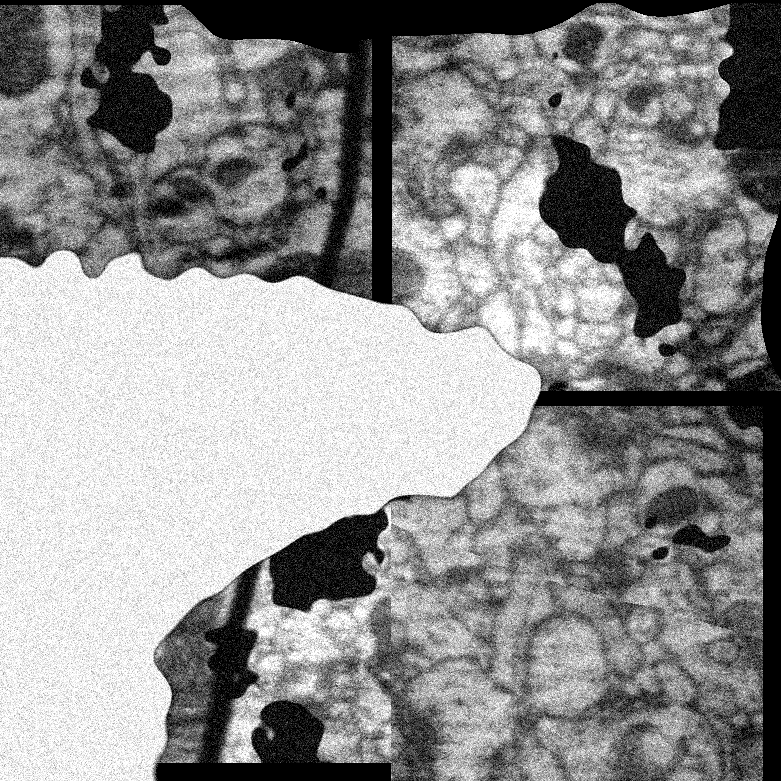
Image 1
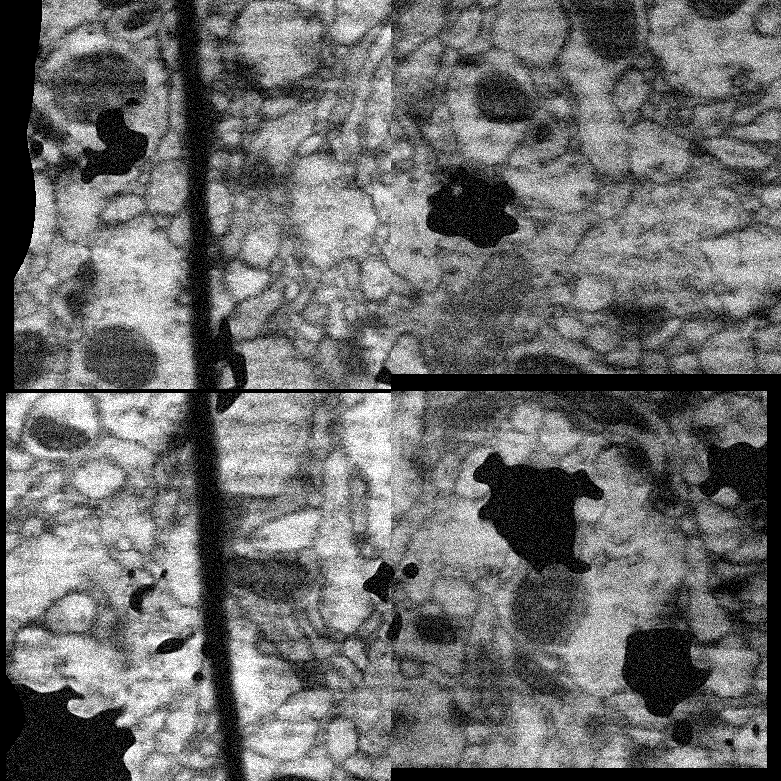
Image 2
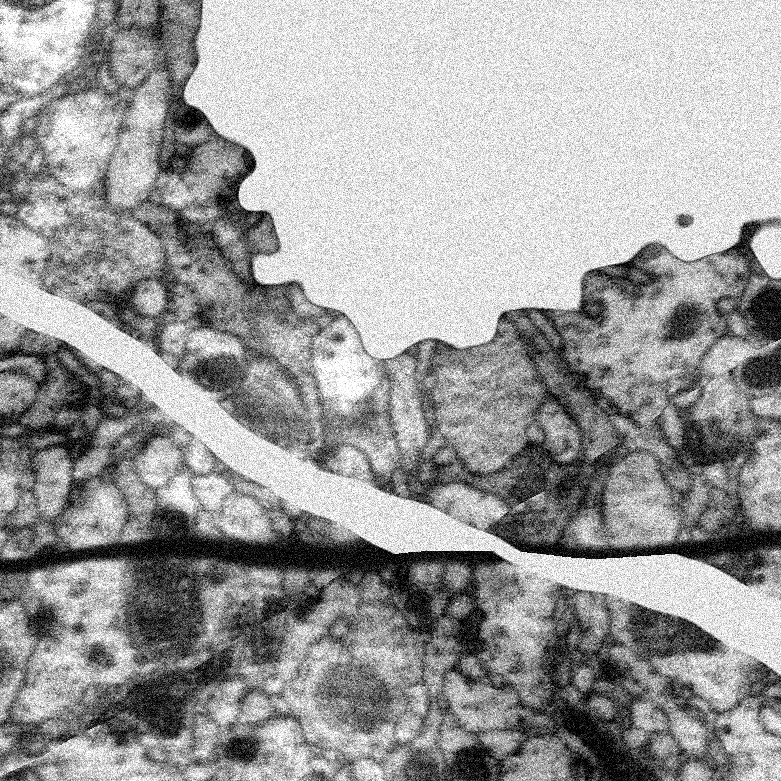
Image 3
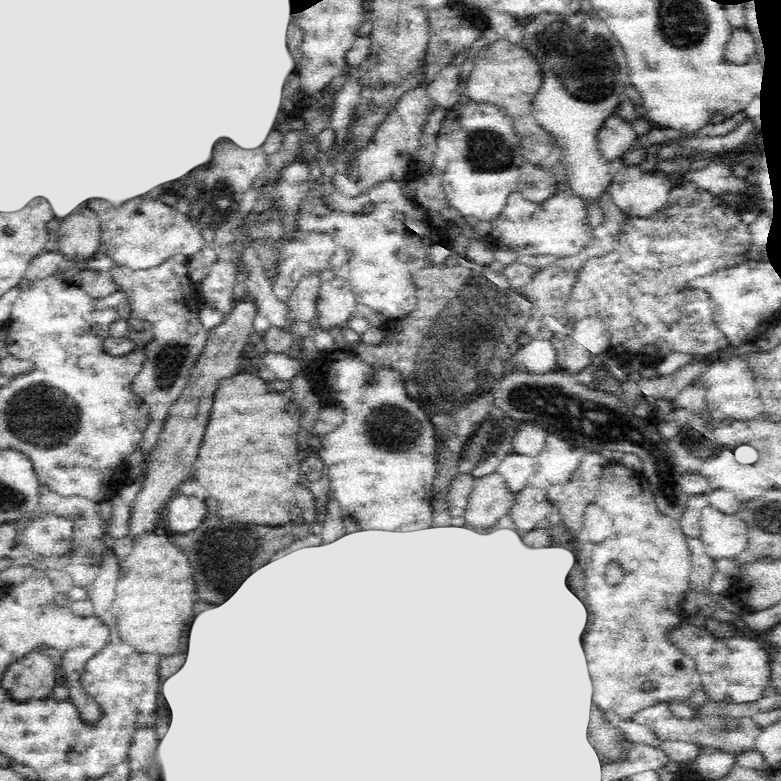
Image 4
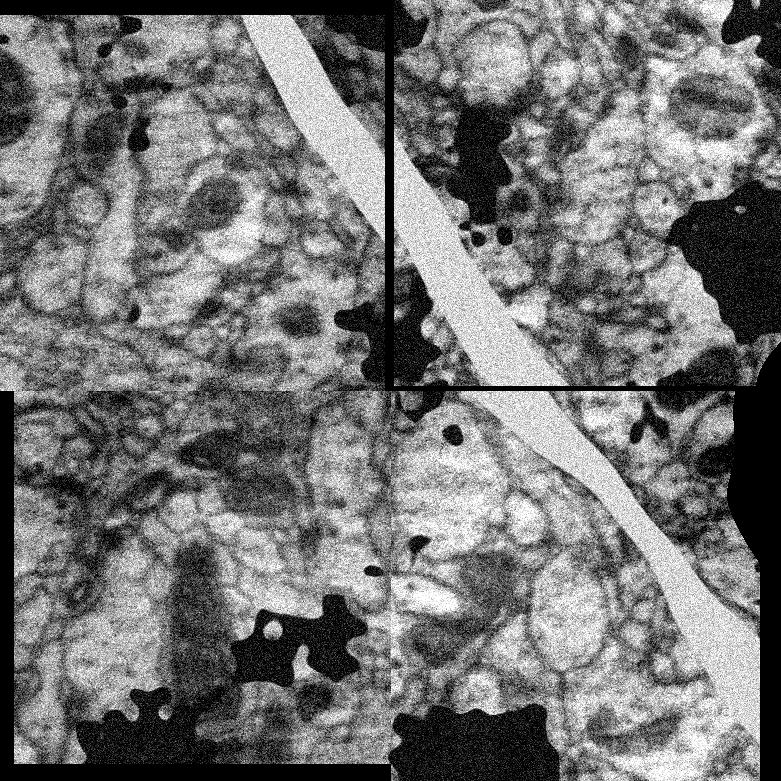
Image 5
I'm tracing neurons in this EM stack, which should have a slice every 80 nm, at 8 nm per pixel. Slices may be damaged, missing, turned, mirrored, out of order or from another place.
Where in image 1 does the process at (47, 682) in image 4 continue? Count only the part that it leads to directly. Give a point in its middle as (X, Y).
(677, 687)

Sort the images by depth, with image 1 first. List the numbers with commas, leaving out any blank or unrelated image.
1, 3, 5, 2, 4

